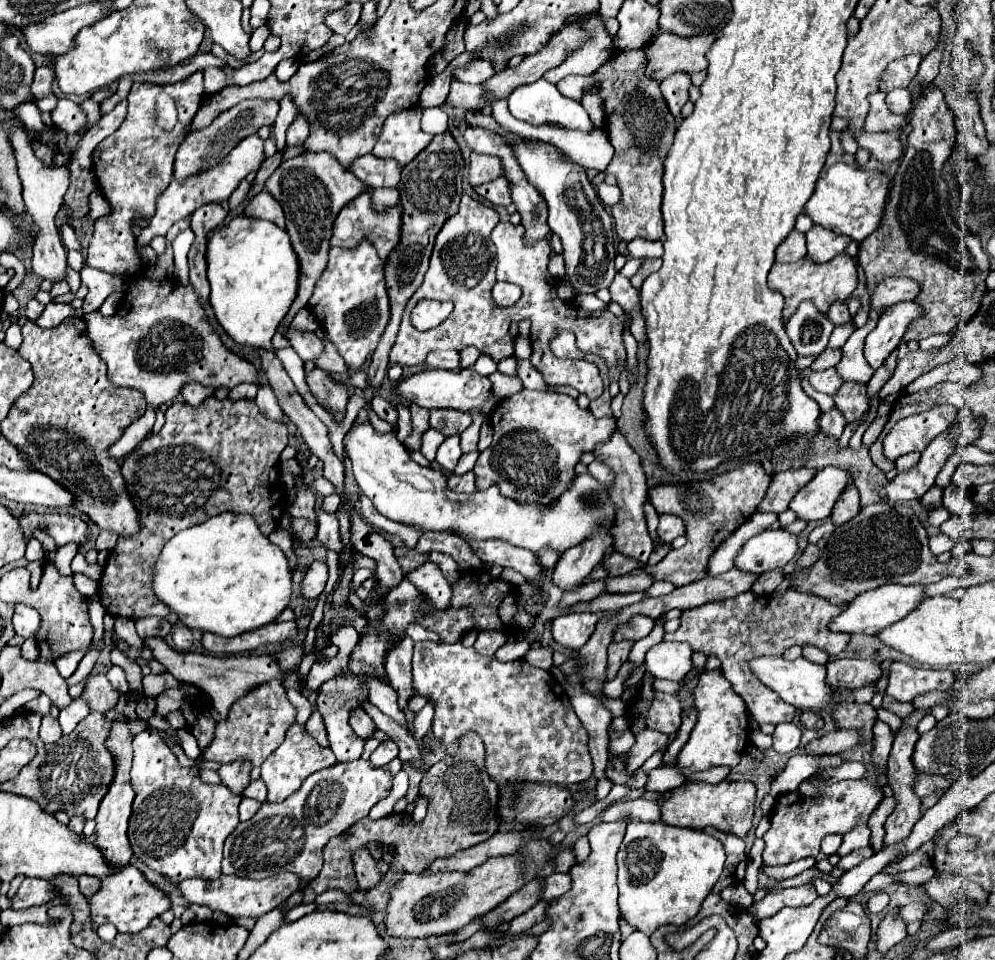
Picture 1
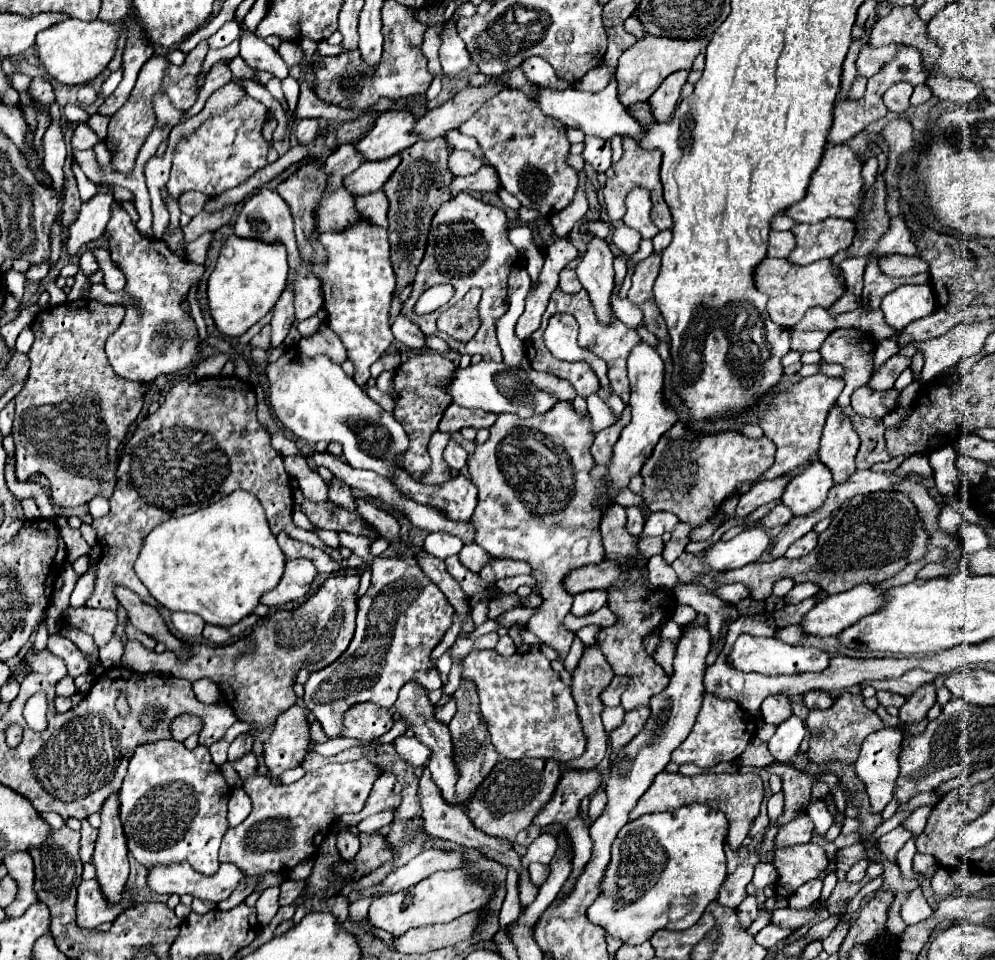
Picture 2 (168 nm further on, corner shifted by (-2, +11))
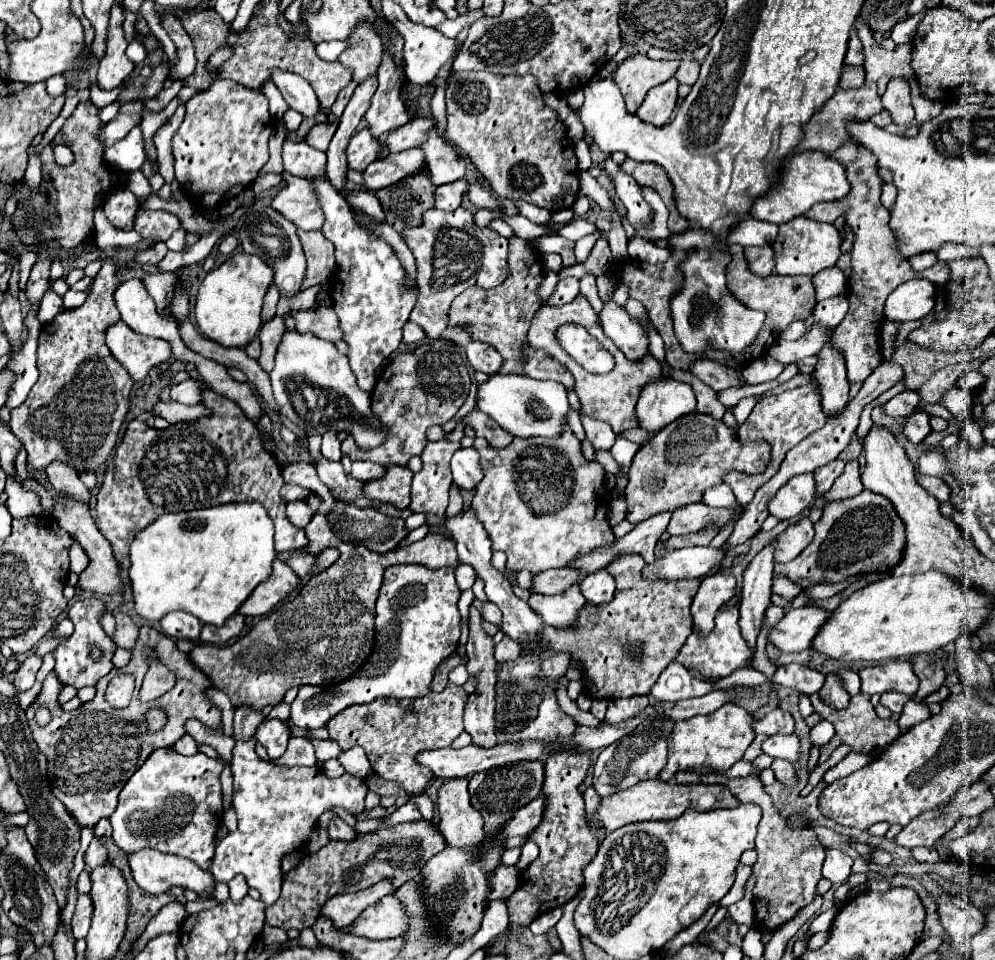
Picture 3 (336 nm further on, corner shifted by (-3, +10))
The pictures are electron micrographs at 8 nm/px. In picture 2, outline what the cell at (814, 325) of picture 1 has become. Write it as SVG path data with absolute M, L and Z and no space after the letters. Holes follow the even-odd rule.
M814 330L814 332L792 332L792 336L790 336L792 350L796 350L796 352L818 350L820 344L824 342L824 336L828 336L828 332L822 332L822 330Z

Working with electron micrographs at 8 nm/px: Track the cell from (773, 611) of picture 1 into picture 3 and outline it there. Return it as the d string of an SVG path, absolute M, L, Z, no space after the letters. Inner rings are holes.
M775 709L769 715L765 715L761 721L755 721L755 733L765 733L765 735L777 735L777 733L793 733L795 731L795 721L793 717L783 711Z

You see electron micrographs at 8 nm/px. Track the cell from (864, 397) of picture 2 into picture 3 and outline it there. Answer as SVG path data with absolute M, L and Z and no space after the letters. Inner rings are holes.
M903 391L883 405L883 411L891 417L909 417L921 401L917 391Z

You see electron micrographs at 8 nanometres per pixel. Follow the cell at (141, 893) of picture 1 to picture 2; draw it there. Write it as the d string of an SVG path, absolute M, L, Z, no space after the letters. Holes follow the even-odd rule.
M82 880L76 896L76 924L80 928L92 930L102 922L114 922L116 916L130 904L128 894L122 894L120 904L108 904L96 880Z

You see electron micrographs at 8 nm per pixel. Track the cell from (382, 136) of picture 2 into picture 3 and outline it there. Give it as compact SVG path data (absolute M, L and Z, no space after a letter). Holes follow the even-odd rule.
M363 127L361 131L357 131L351 141L349 141L349 149L347 149L347 163L351 169L363 171L365 165L369 165L371 161L377 159L379 153L387 151L387 143L379 141L377 137L373 137L369 133L369 127Z

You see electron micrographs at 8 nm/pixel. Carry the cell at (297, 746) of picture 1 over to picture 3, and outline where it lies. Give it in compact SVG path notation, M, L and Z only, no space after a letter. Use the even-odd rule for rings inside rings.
M267 719L257 727L255 739L267 749L271 759L279 759L287 751L291 727L283 719Z

